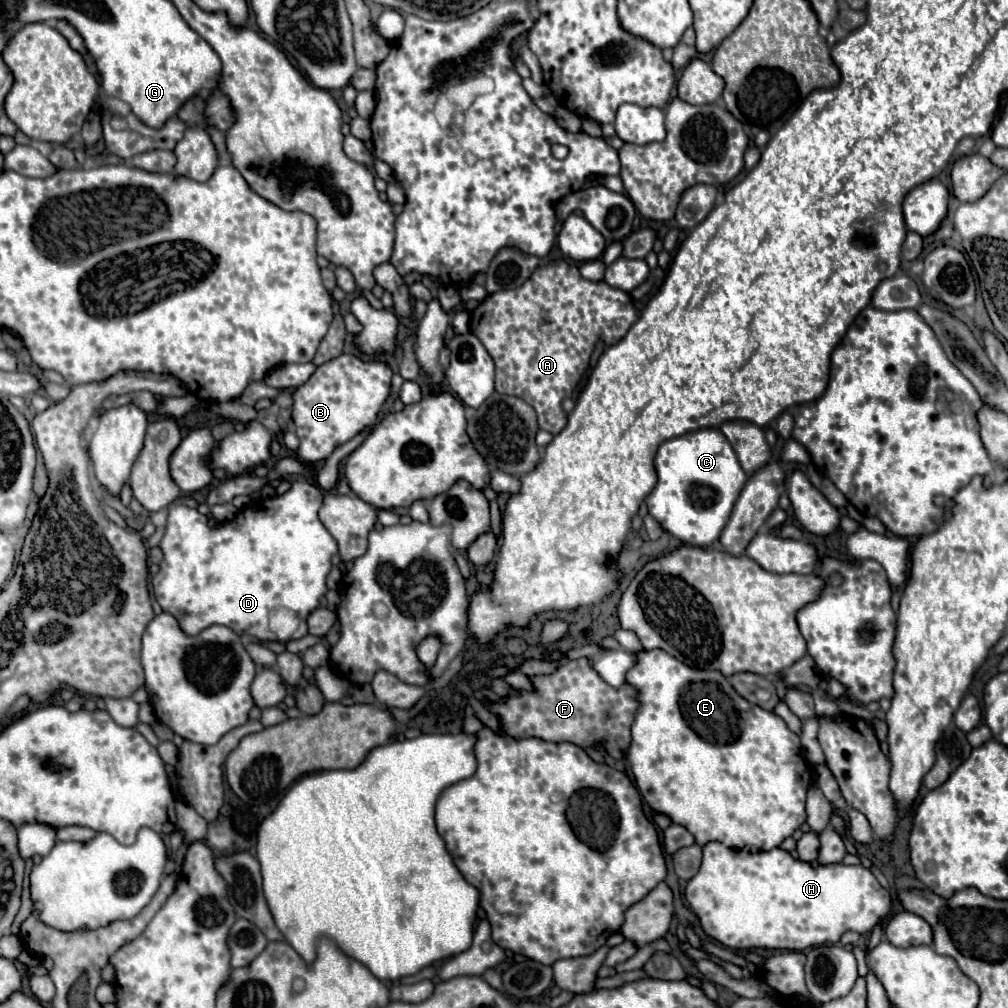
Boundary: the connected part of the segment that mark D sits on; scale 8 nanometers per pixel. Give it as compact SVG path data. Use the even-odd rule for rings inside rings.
M296 481L292 483L292 489L286 491L284 495L278 495L278 497L266 497L266 499L260 499L256 503L252 503L250 507L242 509L232 521L228 523L222 523L220 527L210 527L208 525L208 517L202 515L198 509L190 509L186 505L170 505L168 507L168 523L166 523L166 533L162 537L162 551L164 551L164 559L160 563L160 571L154 575L152 579L152 591L154 591L154 597L156 601L160 603L160 607L164 611L170 611L174 617L180 619L182 623L182 629L188 633L188 635L196 635L200 633L202 629L210 627L210 625L226 625L230 627L232 631L236 631L238 635L242 633L250 633L254 635L256 639L276 639L276 635L270 631L268 627L268 615L272 609L276 607L286 607L286 609L292 609L294 613L300 615L300 637L306 635L306 619L308 615L318 607L320 603L320 597L328 591L326 589L326 575L330 573L332 569L332 555L334 555L334 537L330 535L330 531L320 523L318 519L318 509L322 505L322 491L310 483L304 483L304 481Z

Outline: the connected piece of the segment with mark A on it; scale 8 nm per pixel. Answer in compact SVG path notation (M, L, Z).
M554 261L546 267L536 269L524 285L488 295L472 311L470 331L484 343L486 351L496 363L496 391L524 399L538 413L540 429L558 435L566 425L562 399L570 397L580 383L580 377L590 365L596 341L604 339L606 345L620 341L636 319L638 315L628 293L608 287L604 281L586 281L580 277L574 265L566 261Z

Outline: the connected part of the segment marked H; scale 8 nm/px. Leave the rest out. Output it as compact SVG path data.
M712 841L704 845L704 859L702 859L702 867L700 871L688 881L686 887L686 899L692 907L692 911L696 913L696 917L702 923L702 929L706 931L706 935L714 937L716 941L720 941L722 945L732 945L732 949L754 949L754 947L762 947L762 949L790 949L790 951L800 951L800 949L808 949L814 945L834 945L840 941L842 933L846 931L856 931L856 933L870 933L874 929L876 923L884 921L888 917L888 913L892 911L892 897L890 893L876 881L876 877L864 869L862 865L852 867L852 865L844 865L844 863L834 863L834 865L810 865L810 863L802 863L800 859L794 859L788 851L782 849L770 849L770 851L760 851L760 853L748 853L748 851L734 851L728 849L726 845Z

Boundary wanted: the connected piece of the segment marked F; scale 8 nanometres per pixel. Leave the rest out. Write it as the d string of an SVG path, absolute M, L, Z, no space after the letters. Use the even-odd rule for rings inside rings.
M586 657L578 661L568 661L556 673L540 675L540 677L534 677L532 681L534 681L536 691L520 691L518 697L508 697L508 703L492 705L492 711L500 717L502 729L510 737L514 739L542 737L544 741L570 741L578 747L586 747L586 745L602 741L614 759L624 757L624 749L630 743L632 715L636 711L636 691L632 691L632 687L628 685L622 685L620 689L610 687L608 683L600 679L600 675L596 675L596 671L592 671L592 665Z

